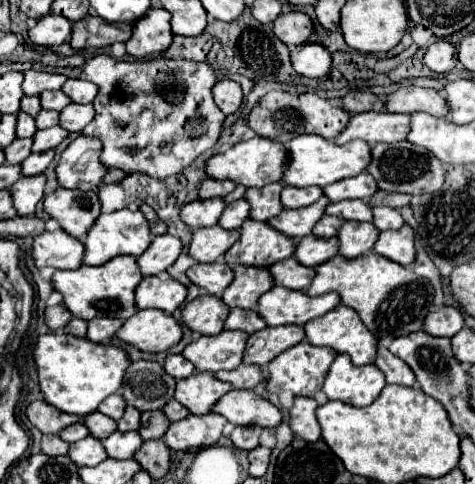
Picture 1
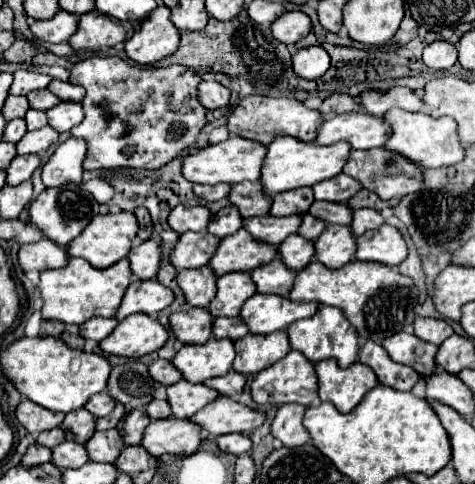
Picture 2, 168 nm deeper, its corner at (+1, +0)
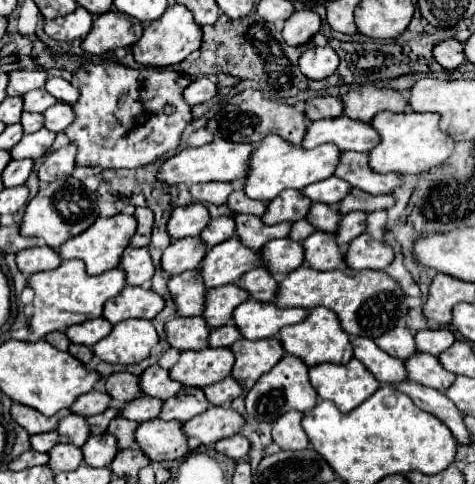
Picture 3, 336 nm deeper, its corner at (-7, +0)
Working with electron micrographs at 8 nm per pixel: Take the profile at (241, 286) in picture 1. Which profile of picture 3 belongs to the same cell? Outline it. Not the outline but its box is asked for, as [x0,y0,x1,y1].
[204,284,250,328]

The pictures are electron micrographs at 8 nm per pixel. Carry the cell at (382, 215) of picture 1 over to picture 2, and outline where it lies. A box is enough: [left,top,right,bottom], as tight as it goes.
[350,208,384,236]

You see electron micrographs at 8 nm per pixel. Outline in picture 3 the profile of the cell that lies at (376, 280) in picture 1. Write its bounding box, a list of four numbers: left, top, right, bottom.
[276,266,410,340]

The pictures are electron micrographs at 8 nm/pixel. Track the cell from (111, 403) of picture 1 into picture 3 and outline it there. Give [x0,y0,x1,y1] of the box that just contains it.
[72,390,110,418]

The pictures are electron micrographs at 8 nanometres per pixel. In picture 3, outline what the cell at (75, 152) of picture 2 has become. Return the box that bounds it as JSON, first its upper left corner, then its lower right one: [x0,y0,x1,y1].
[38,144,76,182]

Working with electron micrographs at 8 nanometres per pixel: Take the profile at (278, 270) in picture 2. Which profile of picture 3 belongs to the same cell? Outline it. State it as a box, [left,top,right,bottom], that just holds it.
[238,268,278,302]

